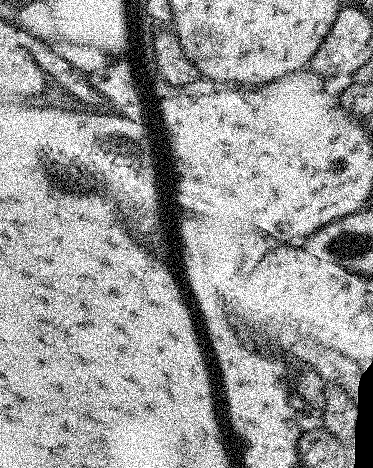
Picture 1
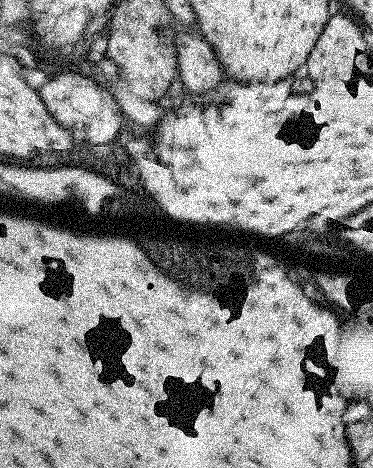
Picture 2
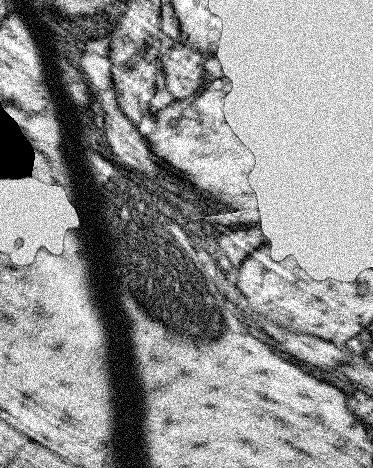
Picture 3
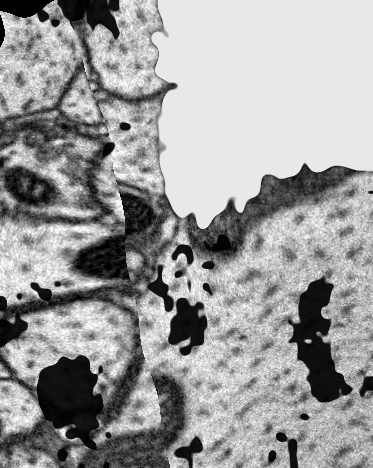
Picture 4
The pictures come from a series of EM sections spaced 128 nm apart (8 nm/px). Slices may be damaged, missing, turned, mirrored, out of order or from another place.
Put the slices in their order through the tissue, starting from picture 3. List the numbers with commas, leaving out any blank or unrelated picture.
3, 2, 1, 4

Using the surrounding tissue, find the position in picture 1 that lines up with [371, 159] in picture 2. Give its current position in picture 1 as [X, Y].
[362, 163]

